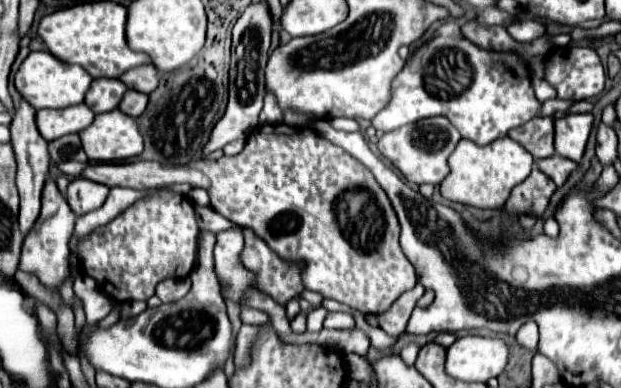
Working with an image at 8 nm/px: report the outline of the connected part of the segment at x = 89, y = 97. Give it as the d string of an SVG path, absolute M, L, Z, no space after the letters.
M98 78L92 82L92 86L84 98L84 104L90 110L94 110L96 114L110 112L110 110L118 108L124 92L126 92L126 86L122 82L110 80L110 78Z

